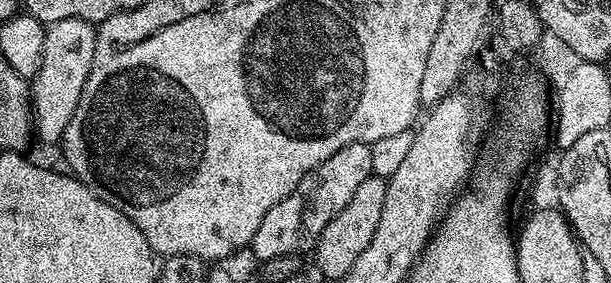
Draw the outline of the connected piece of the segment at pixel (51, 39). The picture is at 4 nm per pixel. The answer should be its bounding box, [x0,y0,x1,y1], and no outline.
[32,18,97,145]

